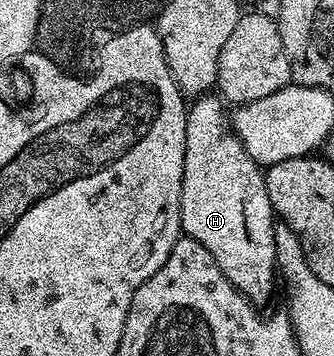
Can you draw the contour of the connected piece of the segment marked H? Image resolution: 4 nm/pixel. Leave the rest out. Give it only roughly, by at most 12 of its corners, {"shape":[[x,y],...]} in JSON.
{"shape":[[215,94],[185,122],[179,226],[256,306],[274,294],[264,169]]}

